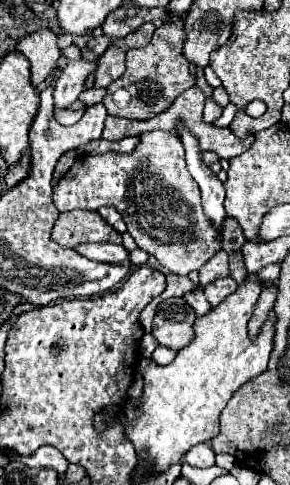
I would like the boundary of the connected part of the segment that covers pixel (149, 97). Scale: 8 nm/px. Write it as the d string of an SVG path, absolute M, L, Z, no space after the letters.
M166 22L156 28L152 40L144 48L130 50L126 54L126 72L122 78L106 88L106 110L110 116L122 116L130 120L150 120L164 112L176 96L196 84L188 72L188 60L182 54L184 30Z

